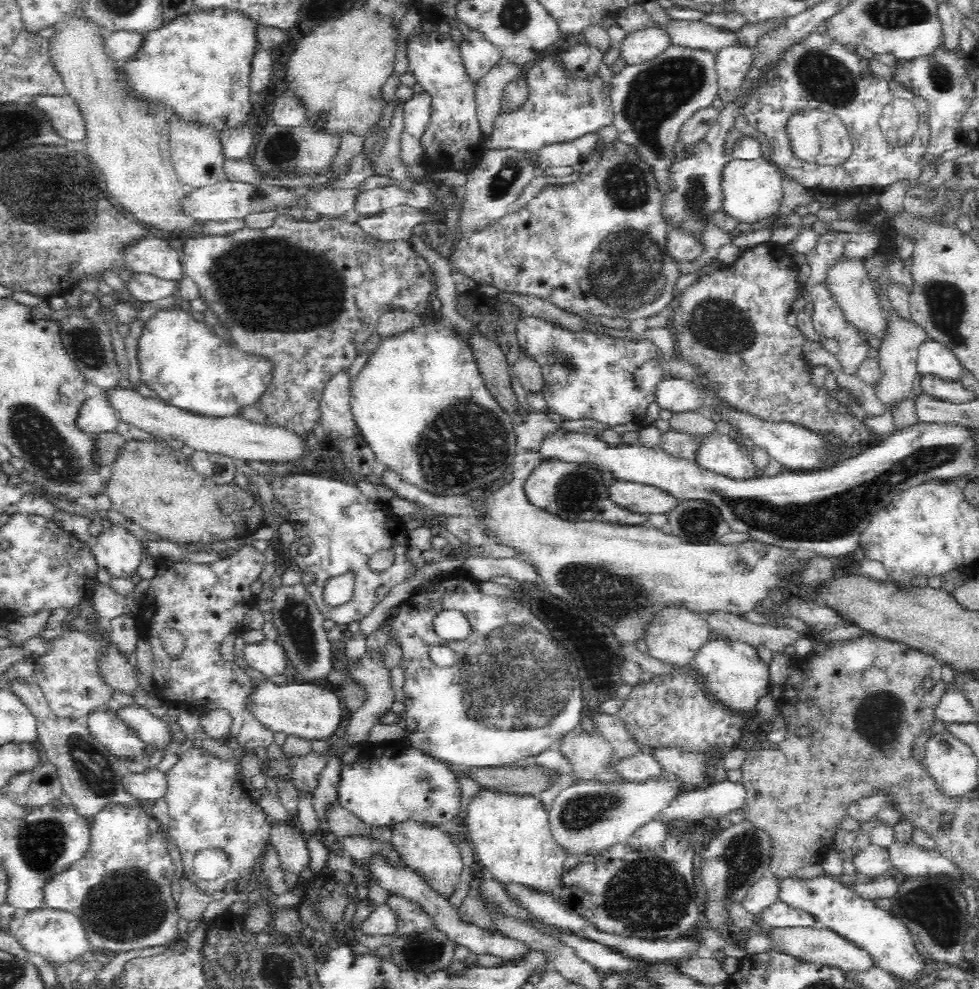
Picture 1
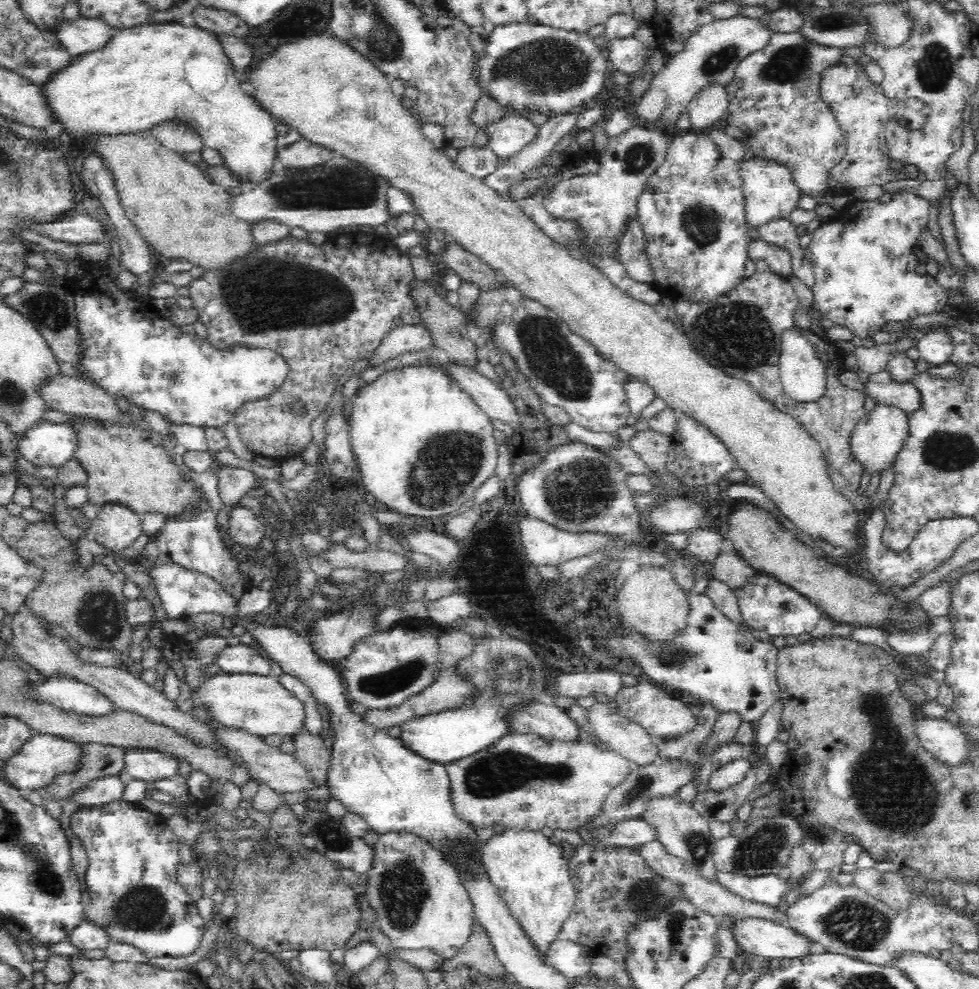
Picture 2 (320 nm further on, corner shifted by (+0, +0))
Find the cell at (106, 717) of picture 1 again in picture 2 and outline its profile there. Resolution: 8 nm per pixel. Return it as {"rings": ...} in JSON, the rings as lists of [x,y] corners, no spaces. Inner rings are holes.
{"rings":[[[123,748],[123,761],[122,775],[129,780],[154,783],[177,774],[177,759],[152,748]]]}

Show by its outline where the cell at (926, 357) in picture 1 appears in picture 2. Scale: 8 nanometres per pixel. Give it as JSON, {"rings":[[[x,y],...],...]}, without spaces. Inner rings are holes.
{"rings":[[[933,329],[917,341],[917,347],[919,358],[936,367],[950,361],[955,345],[948,331]]]}

